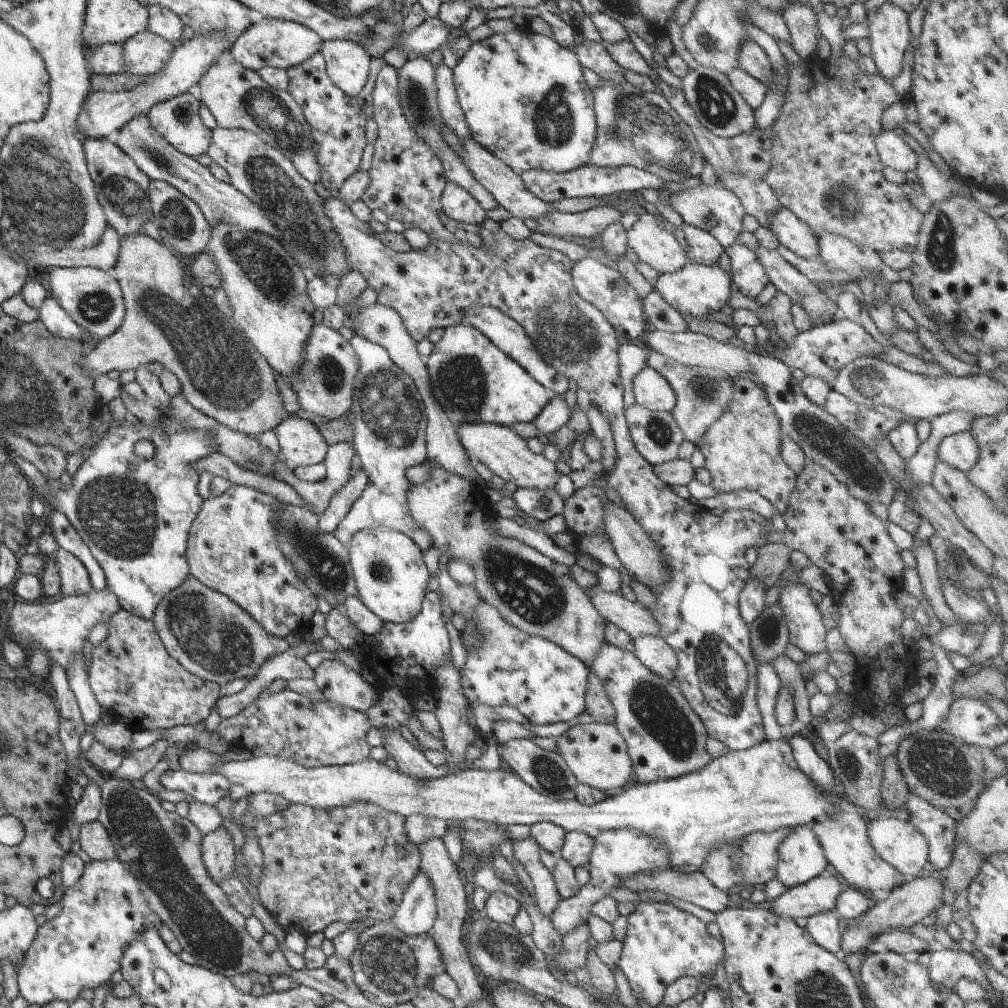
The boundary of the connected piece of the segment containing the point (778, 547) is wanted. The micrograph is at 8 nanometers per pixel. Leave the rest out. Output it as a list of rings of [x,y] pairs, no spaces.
[[[766,543],[757,548],[757,561],[749,567],[750,576],[760,579],[767,590],[779,582],[781,574],[789,568],[791,548],[783,543]]]

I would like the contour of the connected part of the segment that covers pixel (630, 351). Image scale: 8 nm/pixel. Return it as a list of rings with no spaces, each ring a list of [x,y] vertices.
[[[621,341],[617,351],[620,365],[620,382],[623,385],[622,399],[624,400],[624,408],[627,408],[636,403],[632,379],[647,365],[647,352],[643,345],[632,341]]]

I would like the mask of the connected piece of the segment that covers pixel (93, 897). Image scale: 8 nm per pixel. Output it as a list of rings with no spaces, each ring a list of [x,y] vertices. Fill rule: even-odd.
[[[118,858],[85,863],[82,878],[76,886],[65,890],[61,900],[61,912],[37,928],[36,936],[26,951],[25,960],[16,970],[19,996],[29,1005],[42,1006],[54,1001],[71,1004],[81,998],[80,992],[85,988],[95,991],[99,986],[106,985],[112,974],[121,969],[120,961],[128,945],[136,941],[146,929],[154,929],[162,922],[150,908],[138,879],[130,872],[127,864]]]

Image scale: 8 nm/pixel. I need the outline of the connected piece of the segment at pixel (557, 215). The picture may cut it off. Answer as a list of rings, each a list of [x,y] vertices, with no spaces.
[[[610,206],[594,207],[581,213],[550,212],[537,220],[538,232],[592,239],[601,235],[607,226],[620,223],[620,217],[620,212]]]

